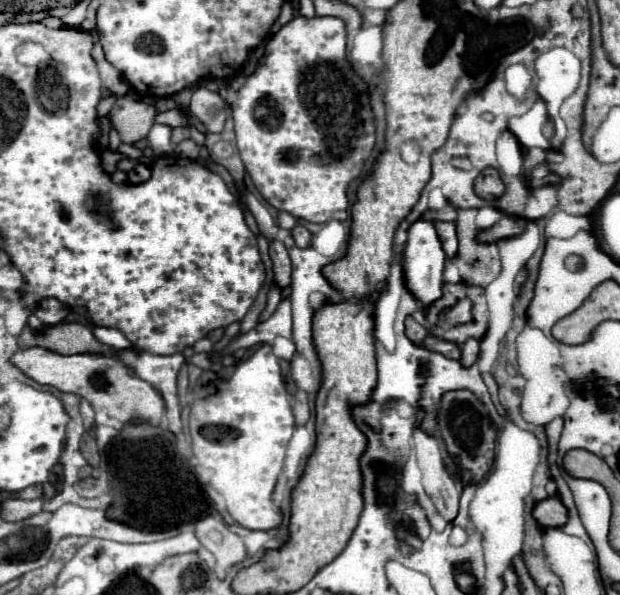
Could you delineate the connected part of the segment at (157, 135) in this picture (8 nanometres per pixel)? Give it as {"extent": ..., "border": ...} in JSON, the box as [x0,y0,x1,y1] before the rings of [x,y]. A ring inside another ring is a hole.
{"extent":[147,124,171,156],"border":[[[155,124],[147,136],[149,140],[149,146],[153,148],[155,156],[167,156],[171,154],[171,128],[169,126],[163,126],[163,124]]]}

